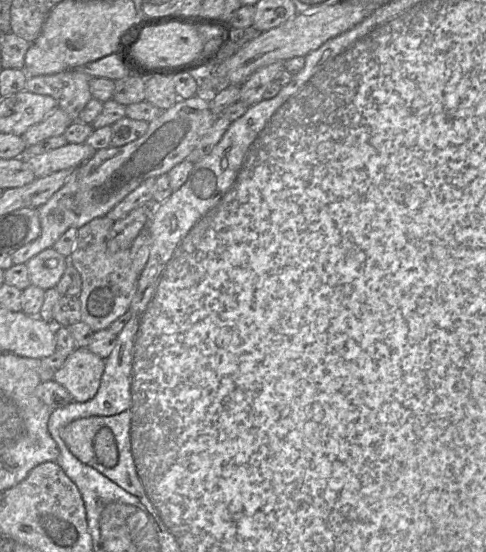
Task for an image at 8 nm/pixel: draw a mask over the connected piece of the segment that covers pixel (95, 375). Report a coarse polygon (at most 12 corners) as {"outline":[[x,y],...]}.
{"outline":[[77,347],[55,372],[76,402],[98,391],[105,359]]}

